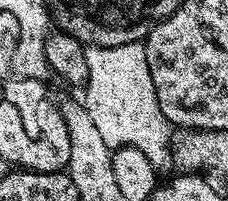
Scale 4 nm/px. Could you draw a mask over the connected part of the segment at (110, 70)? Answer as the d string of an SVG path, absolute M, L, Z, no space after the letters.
M137 42L116 47L87 47L83 52L83 65L85 86L81 102L97 133L101 133L101 141L112 149L137 149L156 169L170 168L173 128L157 105L153 79L149 77L146 46Z

